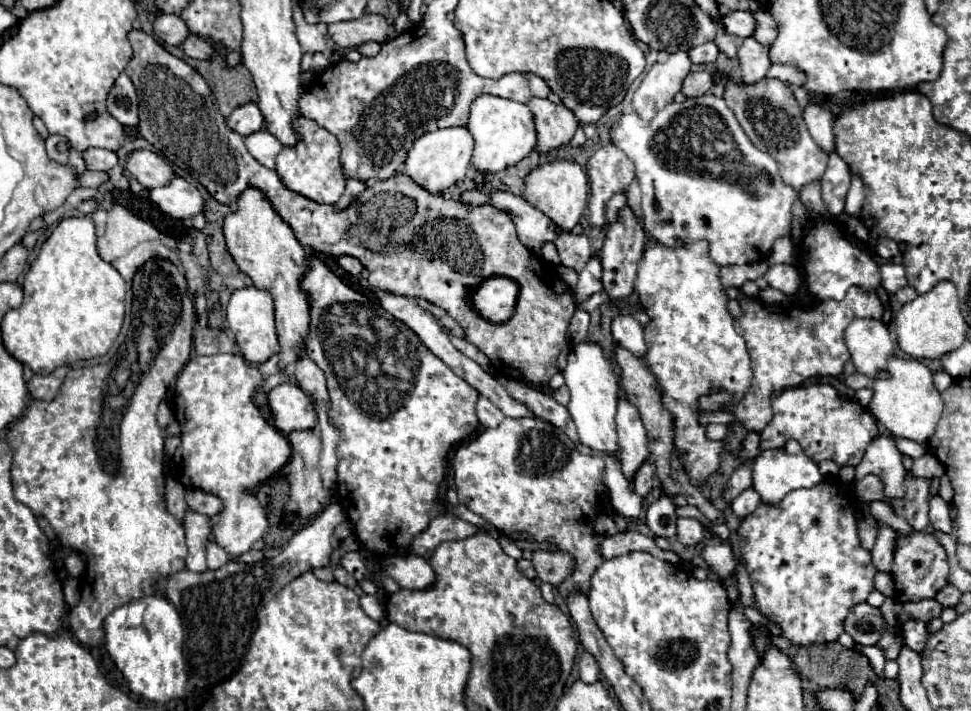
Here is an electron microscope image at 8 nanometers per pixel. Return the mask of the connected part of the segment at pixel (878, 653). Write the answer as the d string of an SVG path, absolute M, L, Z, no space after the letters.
M857 644L855 645L855 648L861 648L861 652L869 658L869 661L873 669L875 670L875 673L879 677L884 678L885 657L883 651L879 648L879 646L862 646Z

